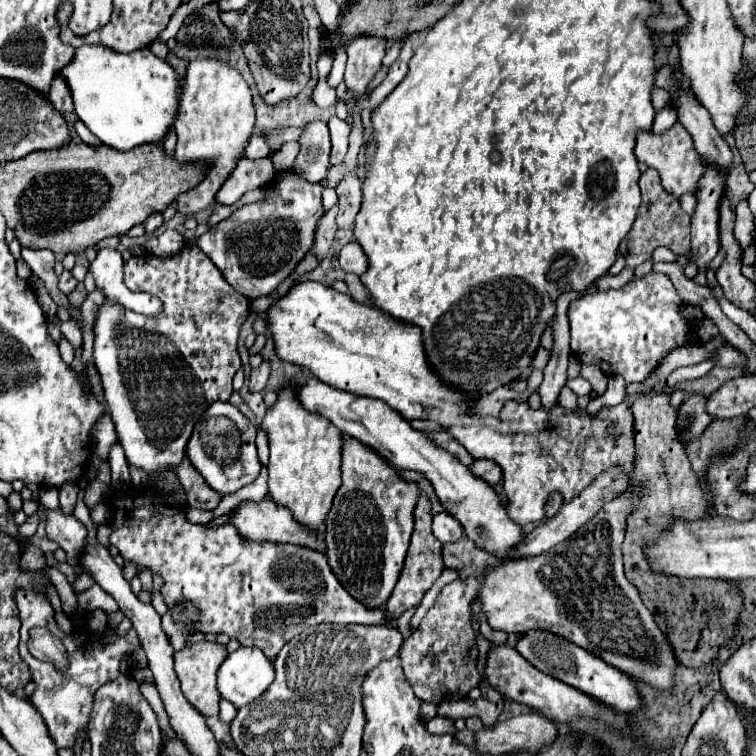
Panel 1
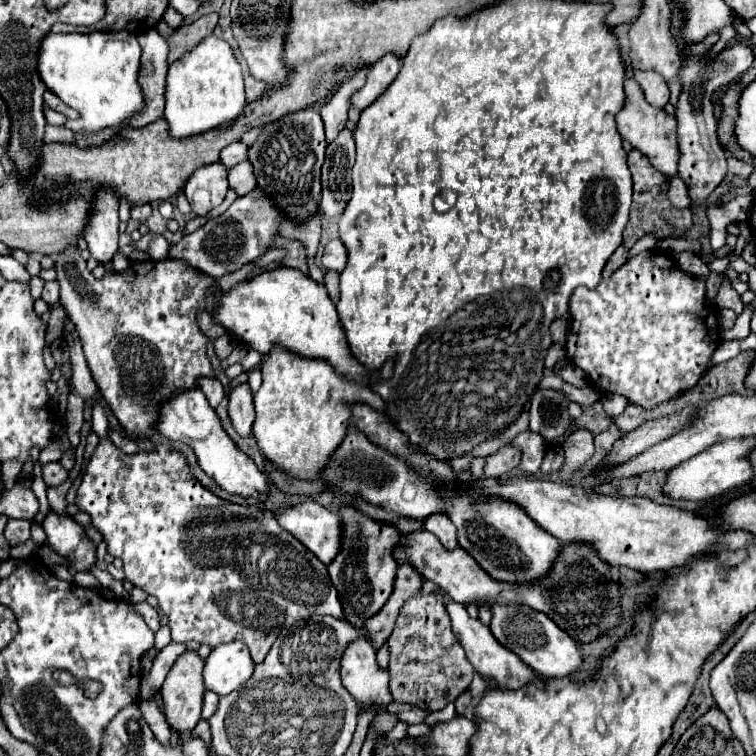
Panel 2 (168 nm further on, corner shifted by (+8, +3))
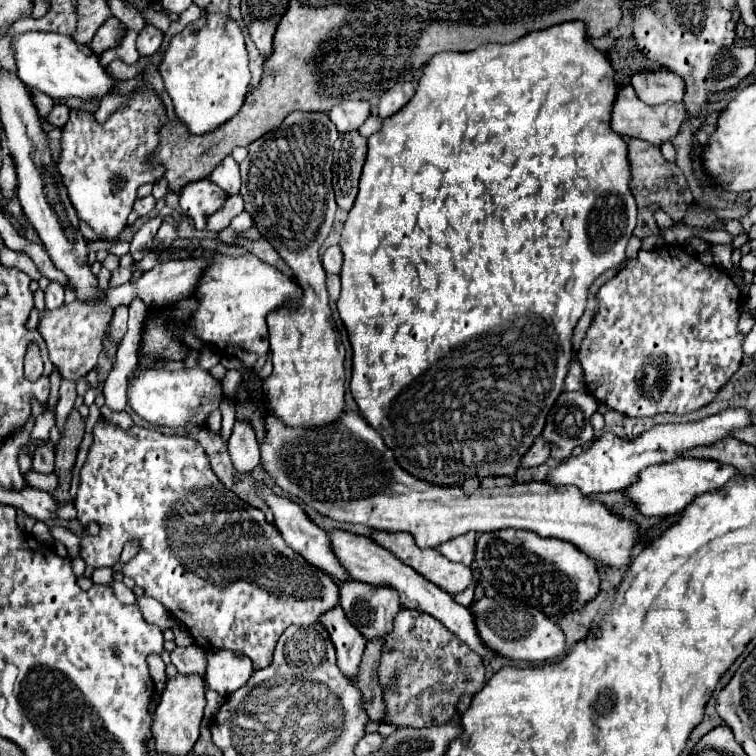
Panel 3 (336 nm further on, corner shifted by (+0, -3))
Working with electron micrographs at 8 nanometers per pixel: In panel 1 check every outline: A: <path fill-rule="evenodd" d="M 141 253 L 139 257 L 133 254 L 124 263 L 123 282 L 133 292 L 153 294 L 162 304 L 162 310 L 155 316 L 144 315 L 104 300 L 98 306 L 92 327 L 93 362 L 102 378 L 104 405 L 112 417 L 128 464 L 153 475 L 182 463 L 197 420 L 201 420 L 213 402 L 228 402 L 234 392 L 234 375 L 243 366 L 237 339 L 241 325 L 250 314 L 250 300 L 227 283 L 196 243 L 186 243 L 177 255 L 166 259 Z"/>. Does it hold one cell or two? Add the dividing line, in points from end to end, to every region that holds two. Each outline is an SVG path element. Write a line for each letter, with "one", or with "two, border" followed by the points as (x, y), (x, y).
A: one

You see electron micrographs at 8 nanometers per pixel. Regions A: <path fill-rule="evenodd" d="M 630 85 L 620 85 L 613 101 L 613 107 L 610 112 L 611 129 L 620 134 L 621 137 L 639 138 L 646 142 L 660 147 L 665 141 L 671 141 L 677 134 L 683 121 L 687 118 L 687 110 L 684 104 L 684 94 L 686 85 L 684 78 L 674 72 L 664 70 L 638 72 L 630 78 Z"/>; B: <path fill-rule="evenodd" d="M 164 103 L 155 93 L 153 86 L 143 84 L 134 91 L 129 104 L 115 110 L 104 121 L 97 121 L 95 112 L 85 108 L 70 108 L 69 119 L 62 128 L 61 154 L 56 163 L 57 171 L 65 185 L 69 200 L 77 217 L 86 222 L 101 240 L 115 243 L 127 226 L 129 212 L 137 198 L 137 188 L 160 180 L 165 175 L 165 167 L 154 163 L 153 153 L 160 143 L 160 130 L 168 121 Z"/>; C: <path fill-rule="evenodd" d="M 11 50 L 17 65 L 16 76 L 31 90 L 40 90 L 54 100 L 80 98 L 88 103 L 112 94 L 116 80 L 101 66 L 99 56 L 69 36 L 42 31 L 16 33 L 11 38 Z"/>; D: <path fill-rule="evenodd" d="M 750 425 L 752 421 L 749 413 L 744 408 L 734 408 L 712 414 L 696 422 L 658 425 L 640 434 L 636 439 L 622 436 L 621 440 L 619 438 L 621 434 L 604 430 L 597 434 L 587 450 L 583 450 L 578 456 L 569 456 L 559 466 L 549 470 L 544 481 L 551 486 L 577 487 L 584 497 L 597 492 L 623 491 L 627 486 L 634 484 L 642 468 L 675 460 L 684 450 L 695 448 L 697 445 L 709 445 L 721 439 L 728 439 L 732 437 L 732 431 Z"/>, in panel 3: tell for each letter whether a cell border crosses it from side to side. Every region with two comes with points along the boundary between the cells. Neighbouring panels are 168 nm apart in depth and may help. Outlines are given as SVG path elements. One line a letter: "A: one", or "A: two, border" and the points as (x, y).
A: two, border (630, 85), (636, 96), (647, 104), (660, 103), (666, 100), (683, 101)
B: one
C: one
D: one

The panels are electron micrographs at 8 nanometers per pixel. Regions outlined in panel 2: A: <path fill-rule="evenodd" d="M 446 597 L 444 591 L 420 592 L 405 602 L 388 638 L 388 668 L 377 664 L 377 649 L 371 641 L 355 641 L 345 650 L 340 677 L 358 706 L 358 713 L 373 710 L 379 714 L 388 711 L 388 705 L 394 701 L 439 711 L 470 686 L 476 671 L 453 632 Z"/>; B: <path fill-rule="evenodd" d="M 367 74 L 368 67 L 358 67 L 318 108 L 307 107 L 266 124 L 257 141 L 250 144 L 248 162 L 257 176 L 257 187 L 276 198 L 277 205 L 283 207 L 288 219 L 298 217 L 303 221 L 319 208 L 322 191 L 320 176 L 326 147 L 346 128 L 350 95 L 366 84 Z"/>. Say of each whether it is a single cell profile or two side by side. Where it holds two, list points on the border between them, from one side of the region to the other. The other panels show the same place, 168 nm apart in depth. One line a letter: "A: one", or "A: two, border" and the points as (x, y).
A: two, border (388, 668), (388, 688), (394, 700)
B: two, border (318, 108), (317, 111), (323, 122), (325, 141), (327, 143)

